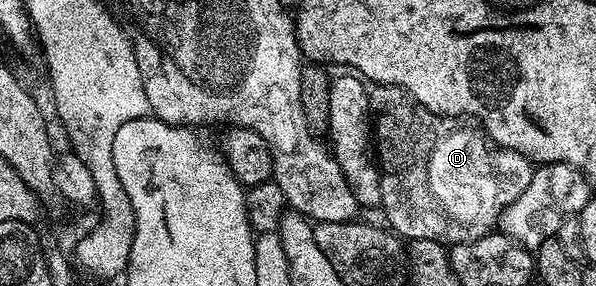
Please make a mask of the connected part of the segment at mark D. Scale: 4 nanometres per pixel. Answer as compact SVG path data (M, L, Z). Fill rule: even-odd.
M374 85L369 92L372 139L382 172L380 211L386 214L385 222L391 228L430 227L438 233L442 227L438 218L443 215L450 231L459 227L470 237L491 234L502 210L528 189L535 164L495 145L477 126L461 127L457 118L432 113L402 87Z

